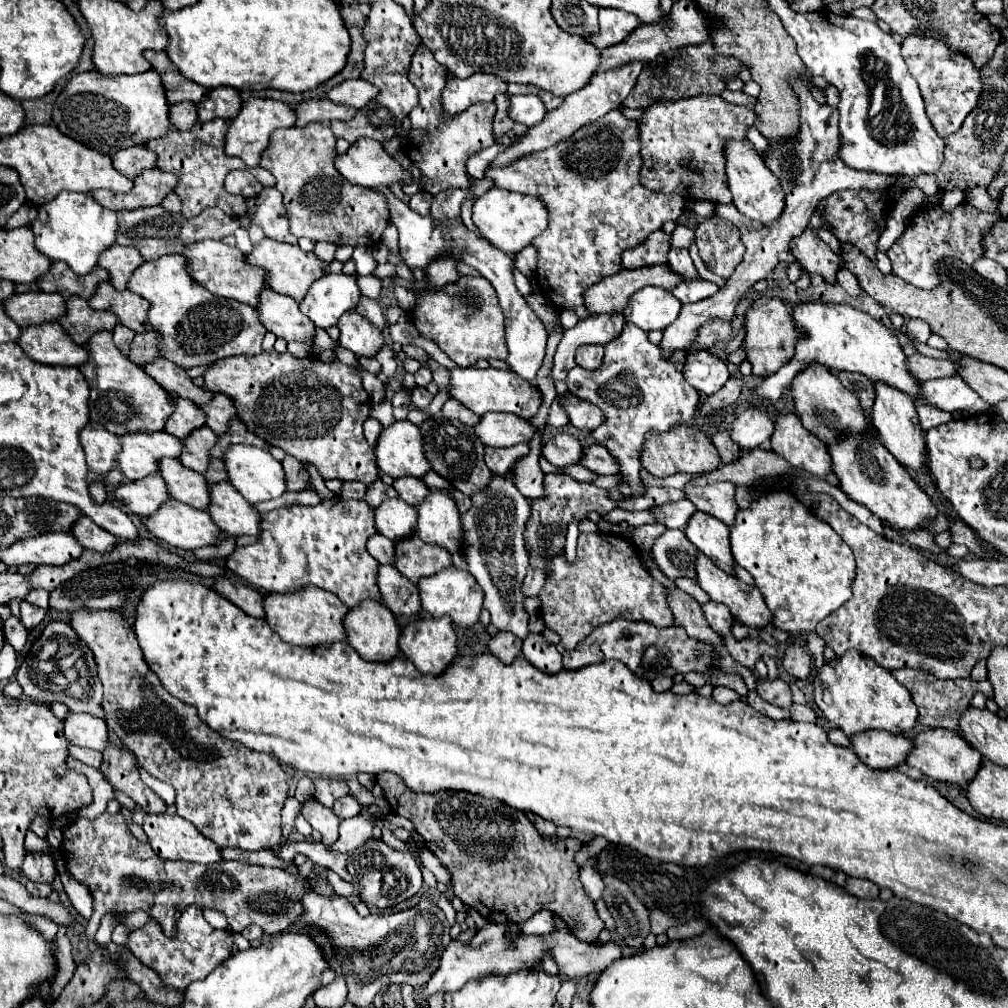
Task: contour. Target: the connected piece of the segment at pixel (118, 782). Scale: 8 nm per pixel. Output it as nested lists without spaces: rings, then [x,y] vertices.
[[[108,744],[100,772],[114,786],[114,790],[128,794],[144,812],[164,814],[168,810],[164,800],[140,780],[136,760],[128,750],[118,750],[114,744]]]

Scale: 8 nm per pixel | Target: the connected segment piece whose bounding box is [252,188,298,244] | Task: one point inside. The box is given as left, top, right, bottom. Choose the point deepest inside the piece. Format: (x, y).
(270, 215)

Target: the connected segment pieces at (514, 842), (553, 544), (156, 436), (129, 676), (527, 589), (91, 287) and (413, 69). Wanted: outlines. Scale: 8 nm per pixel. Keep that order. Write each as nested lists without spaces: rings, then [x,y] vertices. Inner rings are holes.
[[[380,774],[376,782],[382,786],[392,812],[412,820],[416,830],[424,836],[428,850],[434,852],[438,860],[450,870],[454,880],[454,894],[466,906],[478,910],[488,922],[518,924],[526,922],[540,910],[550,910],[566,922],[566,926],[576,938],[582,938],[584,942],[598,940],[604,922],[598,918],[594,902],[588,898],[578,880],[578,866],[574,864],[574,854],[580,850],[580,842],[576,838],[544,838],[538,834],[538,830],[526,818],[524,812],[514,810],[498,800],[486,800],[482,796],[456,790],[442,790],[438,794],[418,794],[412,792],[396,774]]]
[[[546,474],[544,480],[544,488],[546,488],[546,498],[542,500],[532,500],[532,516],[530,516],[530,526],[526,530],[526,542],[528,542],[528,552],[540,552],[546,550],[548,556],[562,552],[564,550],[564,534],[566,534],[566,526],[572,520],[584,520],[588,516],[588,512],[610,512],[614,506],[614,502],[610,502],[610,498],[606,498],[606,490],[600,490],[588,482],[578,482],[572,476],[566,474]],[[540,526],[556,526],[560,528],[560,534],[550,536],[548,542],[538,538],[538,528]]]
[[[164,430],[162,432],[130,432],[130,434],[122,434],[120,444],[122,444],[122,450],[120,450],[116,462],[118,462],[122,474],[128,480],[146,478],[146,474],[158,472],[158,458],[164,458],[164,456],[178,458],[178,454],[182,454],[182,440],[174,438],[172,434],[164,434]]]
[[[78,610],[72,612],[70,626],[94,652],[98,664],[98,676],[104,684],[102,706],[106,710],[106,722],[124,740],[126,748],[138,758],[138,764],[162,782],[176,788],[176,808],[182,818],[192,822],[206,838],[210,838],[218,848],[242,848],[260,850],[274,848],[280,842],[280,810],[288,798],[286,774],[276,758],[270,754],[254,752],[240,742],[230,742],[218,732],[210,730],[196,714],[192,706],[186,706],[172,694],[164,690],[158,676],[150,672],[146,662],[142,662],[140,646],[134,638],[132,628],[126,624],[116,610]]]
[[[528,570],[526,578],[522,580],[522,594],[524,596],[536,596],[538,590],[542,590],[544,578],[546,578],[546,574],[542,574],[540,570]]]
[[[52,262],[50,270],[38,280],[38,288],[42,292],[60,292],[64,298],[80,296],[80,298],[92,298],[96,286],[100,282],[106,282],[108,274],[100,266],[96,266],[92,272],[84,276],[76,276],[66,262]]]
[[[418,46],[408,70],[408,80],[418,90],[418,106],[410,110],[408,118],[412,122],[412,128],[418,128],[418,122],[422,122],[422,128],[428,134],[420,142],[410,142],[408,146],[404,146],[404,152],[410,158],[410,162],[422,172],[420,176],[422,190],[430,192],[432,196],[448,188],[468,188],[466,160],[472,154],[490,148],[494,144],[494,136],[490,132],[494,118],[494,102],[474,104],[452,118],[442,112],[442,90],[446,74],[448,70],[444,70],[444,66],[438,66],[438,62],[434,62],[434,54],[430,54],[426,46]]]

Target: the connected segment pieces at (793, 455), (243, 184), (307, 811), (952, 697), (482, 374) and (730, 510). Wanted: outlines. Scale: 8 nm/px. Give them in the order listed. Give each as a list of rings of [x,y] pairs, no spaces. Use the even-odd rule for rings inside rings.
[[[796,414],[776,416],[770,444],[776,454],[786,458],[796,468],[804,468],[820,478],[826,478],[826,474],[832,472],[826,444],[808,432]]]
[[[234,170],[226,176],[226,190],[230,194],[238,194],[238,196],[256,196],[260,190],[262,190],[262,184],[256,180],[256,178],[250,178],[250,172],[248,170]],[[254,182],[258,186],[254,186]]]
[[[306,800],[304,808],[302,808],[302,814],[310,822],[310,826],[322,834],[324,846],[332,846],[338,840],[340,818],[330,808],[322,806],[316,800]]]
[[[894,670],[892,676],[908,688],[908,692],[912,694],[912,700],[918,708],[918,722],[926,728],[948,728],[948,730],[958,730],[958,718],[960,714],[970,706],[970,700],[976,692],[984,692],[988,698],[992,698],[992,686],[988,680],[984,682],[976,682],[972,678],[966,680],[938,680],[930,674],[922,674],[920,670]]]
[[[474,366],[452,368],[446,390],[448,390],[450,398],[458,400],[460,404],[470,408],[478,416],[482,416],[486,412],[510,412],[510,414],[516,414],[524,420],[530,420],[542,404],[542,398],[530,386],[530,382],[526,382],[524,378],[518,378],[518,374],[514,374],[512,370],[508,370],[508,372],[496,370],[496,368],[480,370],[480,368],[474,368]]]
[[[720,480],[708,486],[686,486],[684,494],[698,510],[716,516],[730,526],[734,524],[734,516],[738,512],[738,506],[734,500],[734,488],[736,486],[732,482]]]

